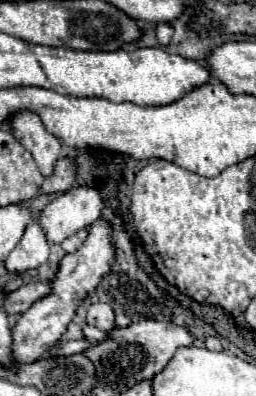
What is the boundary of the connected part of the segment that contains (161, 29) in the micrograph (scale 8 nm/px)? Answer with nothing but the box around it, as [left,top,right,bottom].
[156,24,174,46]

